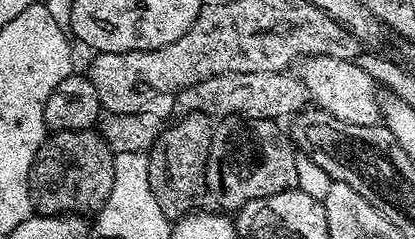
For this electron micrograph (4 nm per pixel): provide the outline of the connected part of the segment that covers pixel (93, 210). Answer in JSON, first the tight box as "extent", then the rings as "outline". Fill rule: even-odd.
{"extent":[31,129,115,215],"outline":[[[96,129],[50,133],[33,162],[31,187],[36,213],[96,215],[111,196],[111,184],[115,184],[113,156],[113,150]]]}

